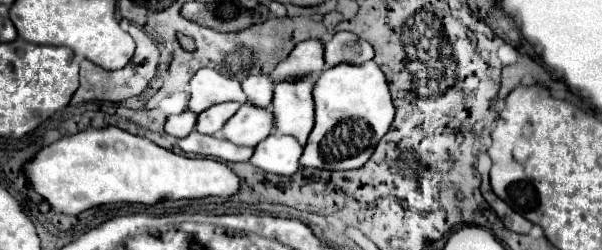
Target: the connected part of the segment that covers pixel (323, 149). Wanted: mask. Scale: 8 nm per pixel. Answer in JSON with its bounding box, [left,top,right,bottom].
[301,61,395,171]

